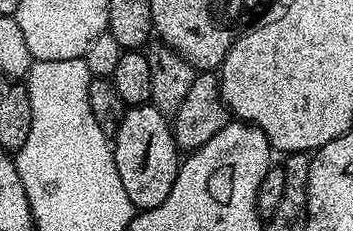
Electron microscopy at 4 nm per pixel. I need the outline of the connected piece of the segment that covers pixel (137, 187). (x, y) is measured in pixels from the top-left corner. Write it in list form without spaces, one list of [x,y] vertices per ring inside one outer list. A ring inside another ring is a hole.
[[[134,105],[125,112],[122,123],[114,135],[112,154],[118,167],[118,179],[122,179],[122,187],[126,187],[126,195],[130,195],[130,203],[137,210],[158,207],[164,202],[166,195],[170,195],[170,187],[174,187],[174,179],[180,170],[182,153],[176,144],[176,134],[169,118],[155,105]]]

